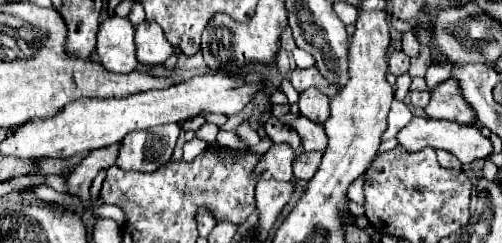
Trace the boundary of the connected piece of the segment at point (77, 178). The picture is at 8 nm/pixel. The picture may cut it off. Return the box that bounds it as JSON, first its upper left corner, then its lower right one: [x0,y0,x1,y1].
[66,144,124,222]

